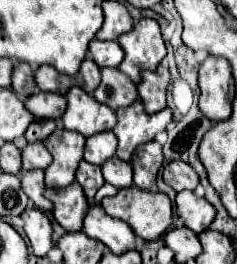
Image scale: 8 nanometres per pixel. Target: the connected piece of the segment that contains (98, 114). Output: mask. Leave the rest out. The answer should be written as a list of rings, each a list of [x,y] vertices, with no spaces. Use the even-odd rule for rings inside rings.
[[[74,86],[66,94],[68,106],[62,116],[62,124],[66,130],[80,132],[82,136],[92,136],[104,130],[112,130],[116,124],[116,114],[106,106],[100,104],[92,94],[84,92],[82,88]]]

